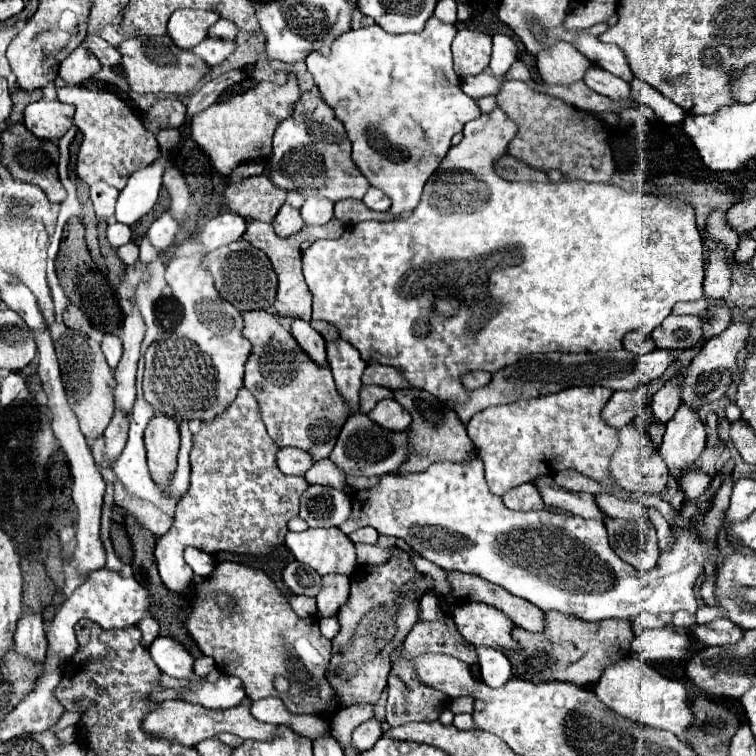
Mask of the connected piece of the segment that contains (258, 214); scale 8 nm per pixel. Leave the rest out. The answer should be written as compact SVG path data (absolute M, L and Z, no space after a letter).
M266 174L244 180L240 186L226 188L226 200L232 212L260 222L272 222L284 204L286 192L272 184Z

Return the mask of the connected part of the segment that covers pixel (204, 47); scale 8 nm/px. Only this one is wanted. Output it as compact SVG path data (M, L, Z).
M206 38L206 40L202 40L202 42L194 48L194 54L198 54L200 58L204 58L208 66L218 66L218 64L222 64L234 50L236 50L236 42L234 42L234 40Z

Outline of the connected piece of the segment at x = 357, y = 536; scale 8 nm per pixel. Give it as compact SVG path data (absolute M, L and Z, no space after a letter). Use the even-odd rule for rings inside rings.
M360 528L356 532L350 534L350 540L356 544L356 542L362 542L362 544L376 544L378 540L378 532L374 528Z

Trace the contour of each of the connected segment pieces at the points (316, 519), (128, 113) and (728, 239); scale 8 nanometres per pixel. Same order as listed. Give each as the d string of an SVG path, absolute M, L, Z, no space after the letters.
M310 486L300 498L300 518L310 528L340 526L350 518L350 510L350 496L330 486Z
M64 86L64 88L58 88L56 98L64 104L76 106L74 124L84 134L84 142L80 146L78 160L76 160L76 172L78 172L78 178L84 180L86 184L104 180L114 188L122 190L132 172L160 158L156 136L144 128L142 120L116 94L88 90L80 86Z
M714 210L707 220L707 232L710 239L723 244L729 252L729 259L734 262L734 252L739 242L738 235L726 224L726 213Z

